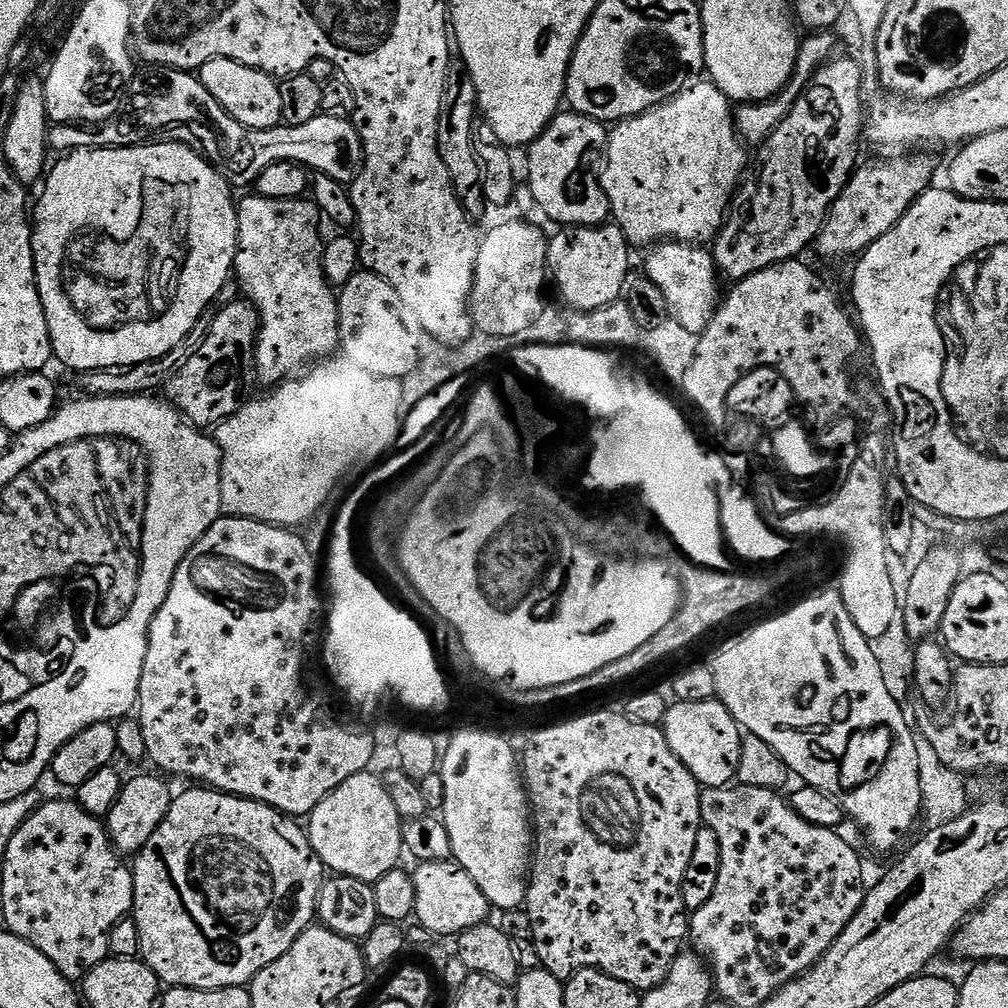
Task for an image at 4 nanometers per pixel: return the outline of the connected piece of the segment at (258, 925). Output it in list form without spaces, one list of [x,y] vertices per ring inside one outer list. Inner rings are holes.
[[[204,786],[193,788],[196,788],[193,792],[184,792],[181,796],[179,793],[173,799],[162,826],[158,826],[158,830],[150,834],[150,842],[146,842],[146,846],[142,846],[142,850],[134,857],[134,863],[131,865],[134,902],[130,916],[138,926],[140,956],[148,969],[160,979],[161,985],[198,990],[242,988],[251,985],[255,976],[263,968],[270,966],[270,962],[282,958],[282,954],[286,954],[286,950],[290,950],[296,939],[317,919],[316,900],[320,897],[320,887],[324,885],[326,879],[326,869],[313,850],[307,831],[301,825],[299,828],[296,825],[299,823],[293,817],[285,816],[277,808],[272,808],[269,804],[260,804],[257,800],[230,796],[226,792],[209,790]]]

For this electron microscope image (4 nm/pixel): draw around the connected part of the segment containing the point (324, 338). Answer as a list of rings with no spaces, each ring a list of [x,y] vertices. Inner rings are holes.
[[[249,194],[244,201],[239,201],[236,217],[238,246],[234,276],[241,293],[253,304],[260,316],[254,372],[260,375],[262,383],[268,384],[264,386],[275,386],[289,379],[301,366],[331,357],[340,346],[340,305],[337,293],[323,270],[325,245],[322,239],[320,240],[319,230],[316,229],[322,224],[322,213],[308,198],[275,200]]]

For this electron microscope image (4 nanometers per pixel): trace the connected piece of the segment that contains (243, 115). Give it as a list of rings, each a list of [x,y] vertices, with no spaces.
[[[218,58],[206,62],[198,70],[202,86],[214,94],[222,107],[242,126],[254,130],[266,130],[279,125],[283,121],[282,94],[277,77],[270,76],[260,68],[251,68],[242,62],[234,62],[226,58]]]

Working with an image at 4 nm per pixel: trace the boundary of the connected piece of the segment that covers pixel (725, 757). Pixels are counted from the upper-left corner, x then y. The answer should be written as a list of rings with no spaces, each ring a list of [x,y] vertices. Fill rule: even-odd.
[[[676,700],[669,703],[662,731],[672,753],[680,759],[682,766],[686,766],[686,770],[690,770],[692,777],[704,788],[727,788],[736,780],[738,758],[742,758],[742,742],[740,741],[742,729],[730,714],[730,710],[726,710],[726,706],[719,700],[707,700],[706,702]]]

